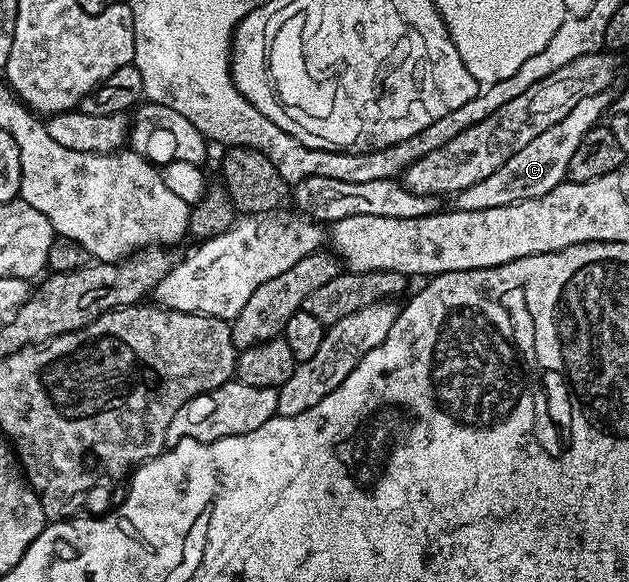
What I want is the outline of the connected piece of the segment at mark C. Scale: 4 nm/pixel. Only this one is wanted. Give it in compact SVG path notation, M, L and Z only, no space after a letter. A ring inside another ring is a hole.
M610 91L598 92L589 98L581 98L581 102L577 102L577 106L573 106L573 110L569 110L569 114L561 118L561 122L537 134L533 142L526 144L522 150L517 150L517 154L513 154L513 158L509 158L505 166L493 170L489 178L481 178L481 182L473 182L473 186L454 193L454 207L458 211L493 210L493 206L520 204L549 194L549 190L553 190L567 180L569 162L577 151L577 146L581 146L581 138L585 138L585 134L589 134L589 130L602 121L599 119L603 115L604 117L608 115L612 104L613 96Z

